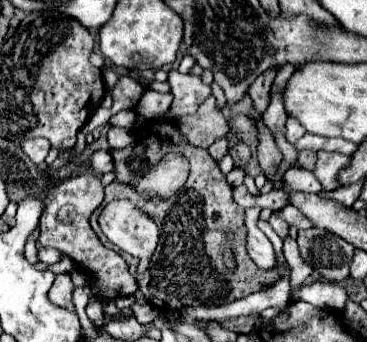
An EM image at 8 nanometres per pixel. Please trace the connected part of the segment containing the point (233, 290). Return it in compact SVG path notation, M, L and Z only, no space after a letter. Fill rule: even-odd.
M148 121L138 133L138 137L140 141L148 145L146 155L150 163L160 161L166 153L184 151L186 159L190 161L190 177L186 185L178 193L166 199L154 197L146 201L133 186L114 181L105 187L104 201L91 215L90 225L104 246L117 251L102 233L98 224L99 215L110 201L128 199L154 219L154 223L160 229L160 241L152 255L150 267L143 274L129 269L140 285L140 291L144 293L144 297L160 311L182 311L192 305L218 307L224 303L244 299L246 295L256 293L262 287L268 287L280 281L282 275L278 269L262 271L254 265L254 261L246 253L246 241L238 237L238 229L244 229L244 209L234 203L232 187L226 183L226 177L222 175L222 171L218 169L218 163L210 157L210 153L206 149L190 145L180 135L176 123L172 121L166 121L162 125ZM224 249L236 251L238 267L234 273L228 273L224 267L224 261L222 261Z

